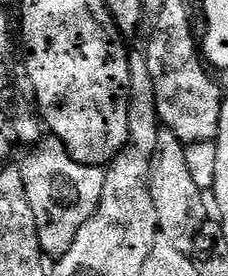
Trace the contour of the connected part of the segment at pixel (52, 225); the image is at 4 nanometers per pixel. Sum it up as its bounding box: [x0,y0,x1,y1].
[19,135,105,259]

